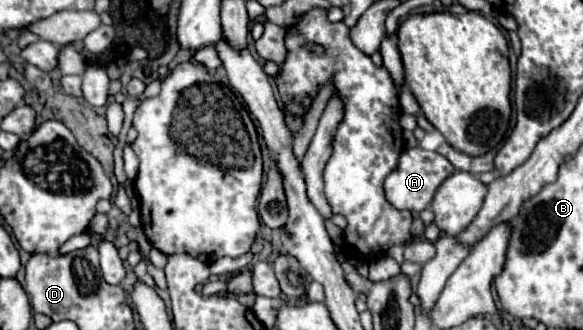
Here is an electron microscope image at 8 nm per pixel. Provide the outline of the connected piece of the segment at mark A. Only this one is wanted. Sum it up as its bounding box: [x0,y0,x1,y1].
[384,147,454,211]

